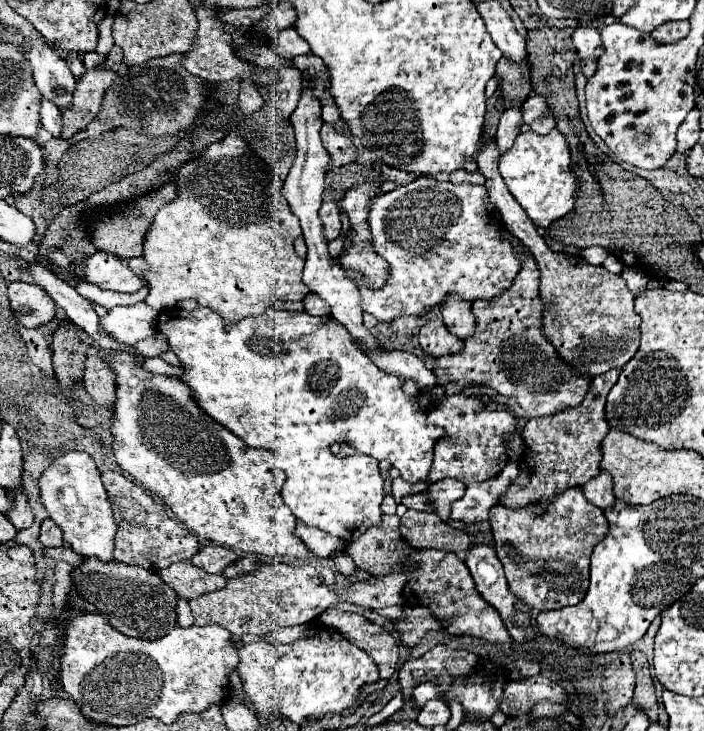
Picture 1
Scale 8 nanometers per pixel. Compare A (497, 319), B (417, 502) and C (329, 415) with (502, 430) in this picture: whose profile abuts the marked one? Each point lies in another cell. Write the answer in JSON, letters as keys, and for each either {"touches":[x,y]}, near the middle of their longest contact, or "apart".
{"A":{"touches":[513,414]},"B":{"touches":[411,493]},"C":{"touches":[432,453]}}

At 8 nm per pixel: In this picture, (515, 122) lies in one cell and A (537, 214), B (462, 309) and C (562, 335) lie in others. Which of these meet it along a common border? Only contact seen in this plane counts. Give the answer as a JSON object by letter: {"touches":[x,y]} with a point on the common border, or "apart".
{"A":{"touches":[511,146]},"B":"apart","C":{"touches":[497,147]}}

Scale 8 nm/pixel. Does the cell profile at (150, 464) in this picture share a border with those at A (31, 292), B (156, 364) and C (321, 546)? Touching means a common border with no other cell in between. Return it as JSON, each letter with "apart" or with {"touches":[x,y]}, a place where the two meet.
{"A":{"touches":[49,295]},"B":{"touches":[151,372]},"C":{"touches":[303,541]}}

